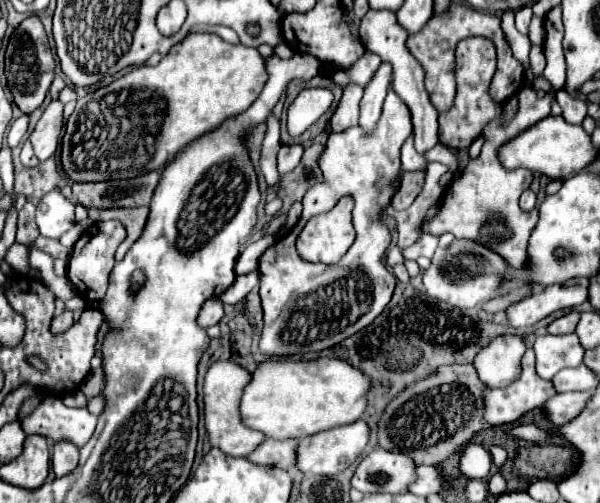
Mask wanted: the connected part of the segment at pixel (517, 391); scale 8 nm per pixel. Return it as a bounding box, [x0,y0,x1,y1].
[484,349,554,425]

